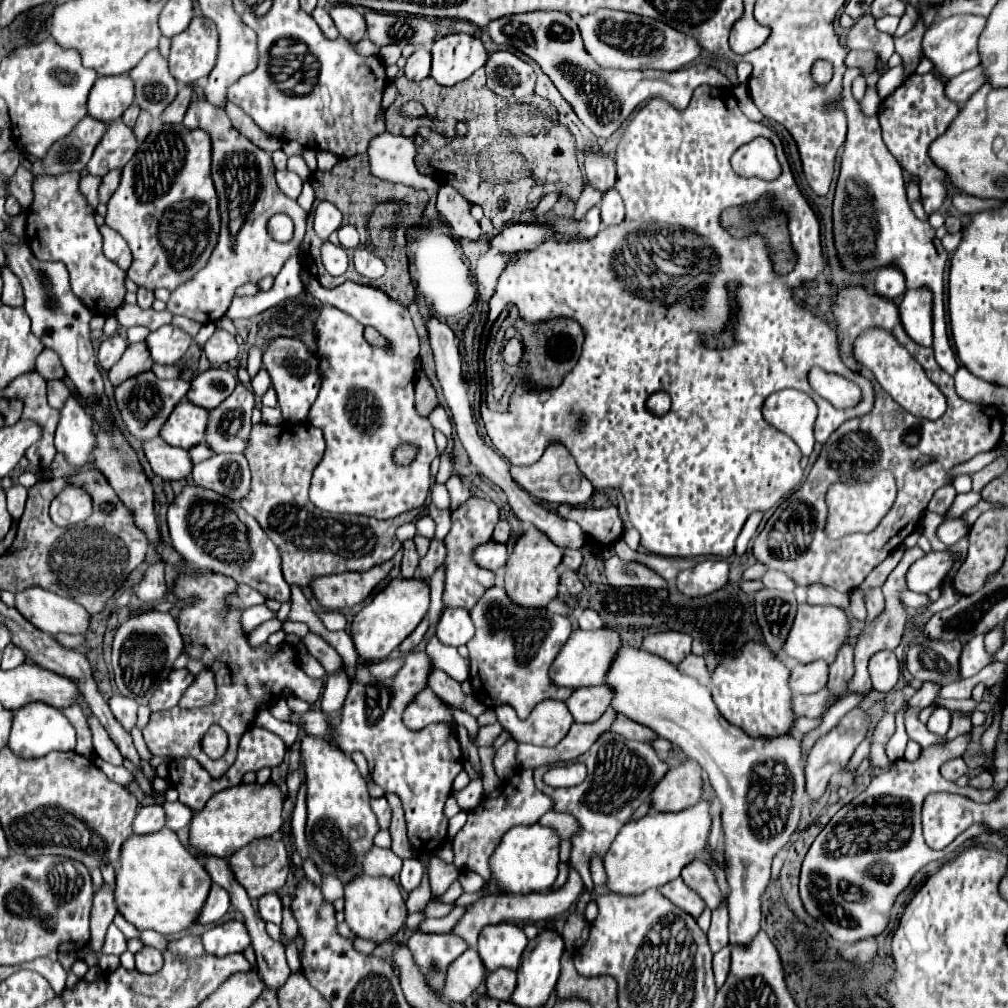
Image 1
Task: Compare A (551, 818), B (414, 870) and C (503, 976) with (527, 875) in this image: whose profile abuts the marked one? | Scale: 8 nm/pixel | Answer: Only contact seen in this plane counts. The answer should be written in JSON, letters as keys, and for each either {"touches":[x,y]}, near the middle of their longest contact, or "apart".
{"A":{"touches":[551,827]},"B":"apart","C":"apart"}

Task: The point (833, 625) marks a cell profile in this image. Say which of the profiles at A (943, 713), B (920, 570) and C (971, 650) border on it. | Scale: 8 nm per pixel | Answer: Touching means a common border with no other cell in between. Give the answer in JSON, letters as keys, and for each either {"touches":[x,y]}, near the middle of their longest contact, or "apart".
{"A":"apart","B":"apart","C":"apart"}

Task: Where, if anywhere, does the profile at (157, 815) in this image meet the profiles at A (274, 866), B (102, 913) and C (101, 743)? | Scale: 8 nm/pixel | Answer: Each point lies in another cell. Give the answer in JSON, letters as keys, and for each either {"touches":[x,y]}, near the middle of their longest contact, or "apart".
{"A":"apart","B":"apart","C":"apart"}

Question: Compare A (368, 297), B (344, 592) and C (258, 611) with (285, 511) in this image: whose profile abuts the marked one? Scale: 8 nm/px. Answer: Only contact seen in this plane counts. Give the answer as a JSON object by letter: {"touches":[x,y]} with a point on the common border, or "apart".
{"A":{"touches":[340,513]},"B":{"touches":[346,571]},"C":"apart"}

